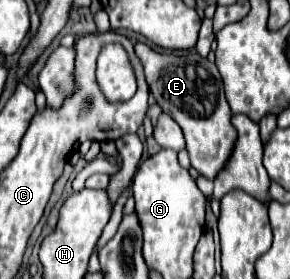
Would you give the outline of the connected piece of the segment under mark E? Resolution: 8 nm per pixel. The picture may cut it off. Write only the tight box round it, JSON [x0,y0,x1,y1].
[135,43,237,179]

